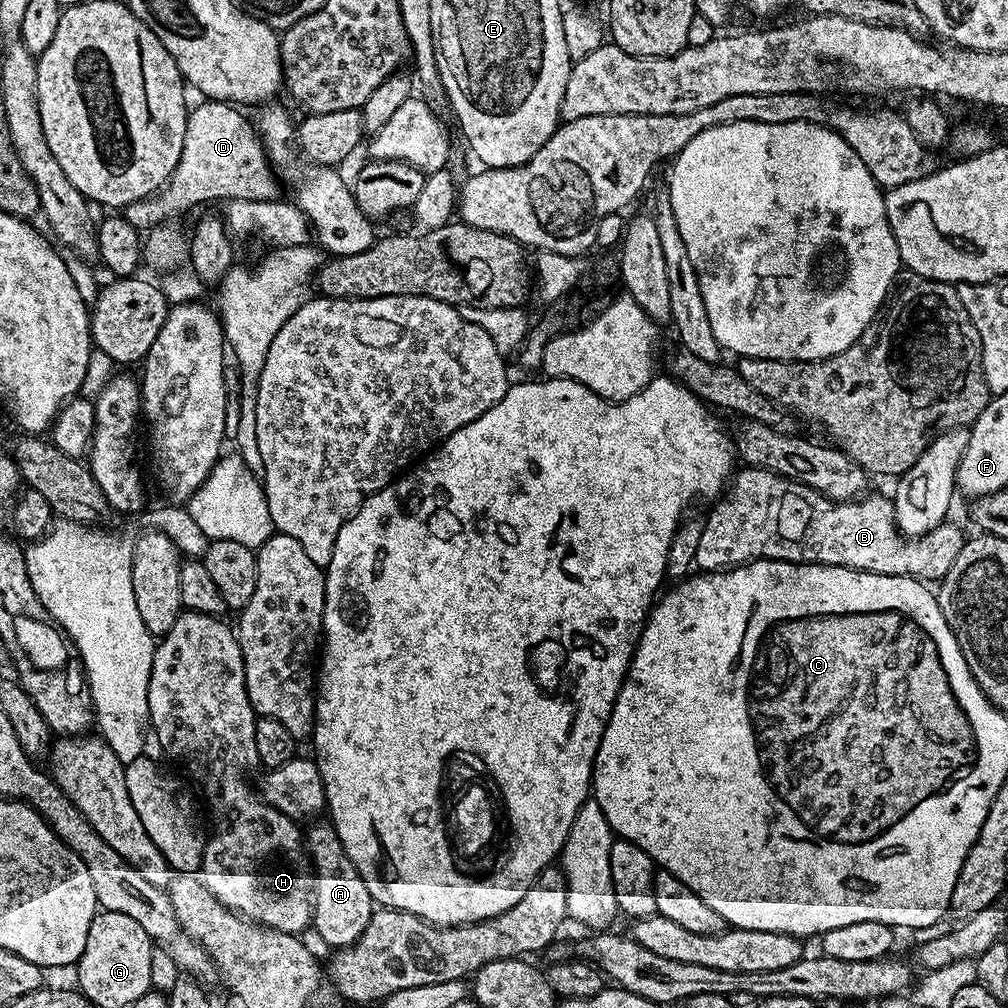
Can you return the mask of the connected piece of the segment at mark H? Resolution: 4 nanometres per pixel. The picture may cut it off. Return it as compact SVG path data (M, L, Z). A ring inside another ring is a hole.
M181 611L174 626L170 626L168 633L155 645L148 687L148 724L161 750L170 759L177 760L204 791L204 800L212 815L212 832L210 828L198 875L210 894L214 894L229 912L243 916L245 920L279 932L300 934L312 923L312 887L316 878L302 839L301 825L267 804L257 785L248 781L248 775L261 767L254 746L254 726L258 717L246 694L240 642L235 631L231 627L228 629L222 621L219 615Z

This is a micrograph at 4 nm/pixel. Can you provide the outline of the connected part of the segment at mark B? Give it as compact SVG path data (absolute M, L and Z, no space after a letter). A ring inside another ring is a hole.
M744 466L741 469L731 477L722 498L709 507L713 508L704 520L695 562L695 567L704 572L727 570L737 564L748 564L751 560L789 560L795 564L829 564L857 568L860 572L915 576L925 582L939 582L950 566L954 566L954 558L958 558L966 539L965 533L960 533L952 522L939 524L925 536L905 538L896 526L896 506L889 497L887 500L884 496L868 494L863 498L837 502L810 486L788 480L765 468Z

